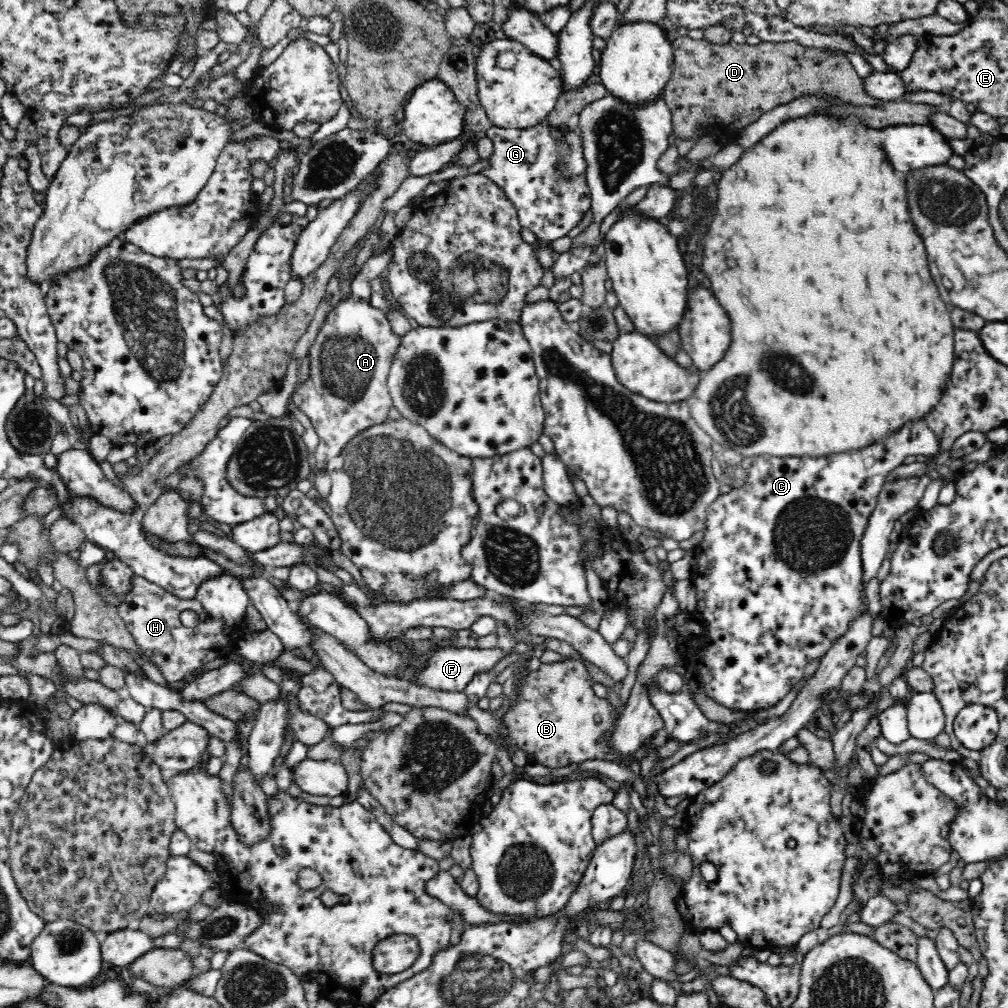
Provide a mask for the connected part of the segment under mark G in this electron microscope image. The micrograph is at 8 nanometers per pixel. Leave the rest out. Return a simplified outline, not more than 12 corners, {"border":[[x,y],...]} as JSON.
{"border":[[493,126],[481,172],[552,244],[591,210],[580,136]]}

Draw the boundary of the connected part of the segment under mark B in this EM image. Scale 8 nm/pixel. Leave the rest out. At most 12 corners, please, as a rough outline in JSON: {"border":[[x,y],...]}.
{"border":[[575,658],[512,694],[512,745],[550,768],[608,752],[614,708]]}

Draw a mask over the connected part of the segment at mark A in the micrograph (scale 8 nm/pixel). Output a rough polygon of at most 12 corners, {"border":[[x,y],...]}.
{"border":[[348,295],[309,350],[290,402],[317,468],[389,420],[401,344],[384,311]]}

